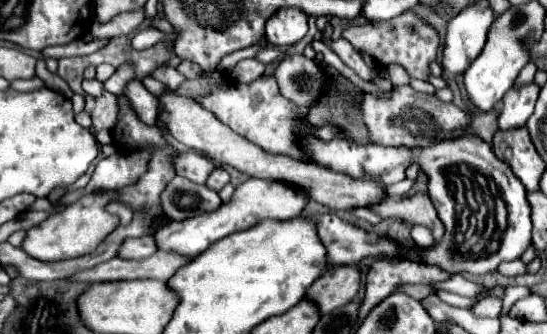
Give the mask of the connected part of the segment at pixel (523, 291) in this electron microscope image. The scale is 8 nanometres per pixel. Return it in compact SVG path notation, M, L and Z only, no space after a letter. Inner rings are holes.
M509 286L505 290L503 297L502 311L500 312L499 317L504 317L509 315L510 307L526 295L531 293L530 289L523 286Z

